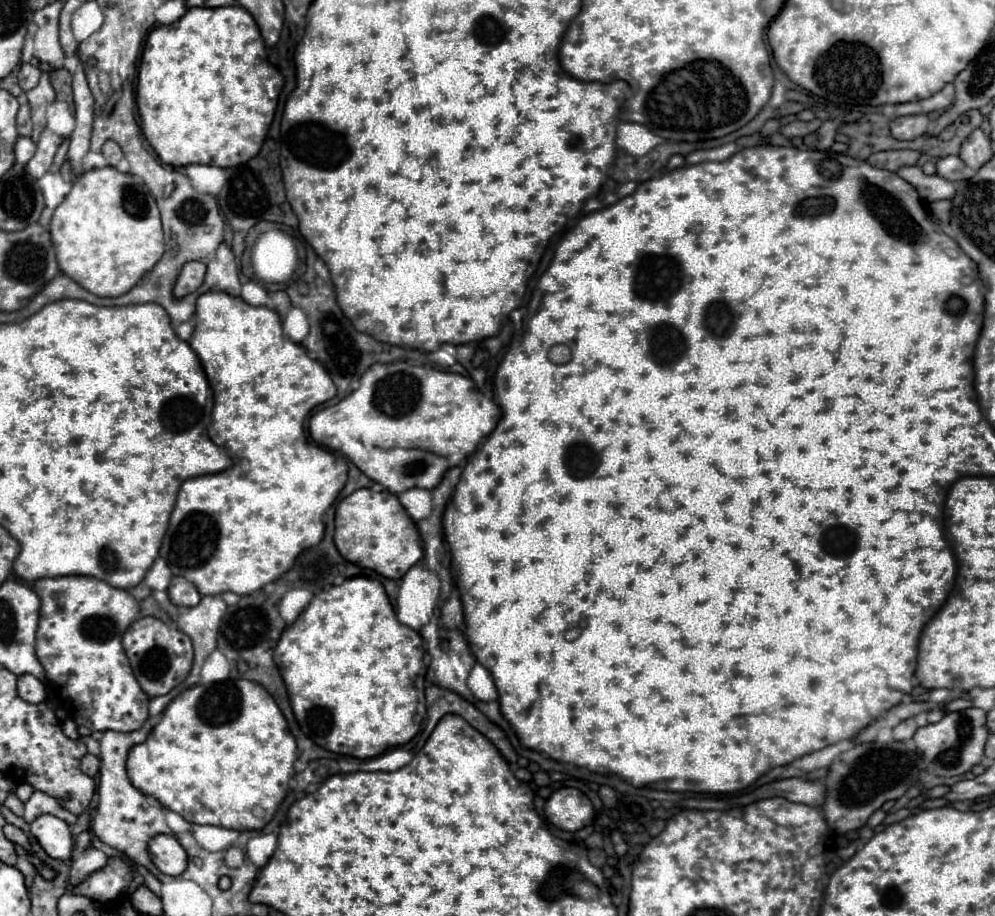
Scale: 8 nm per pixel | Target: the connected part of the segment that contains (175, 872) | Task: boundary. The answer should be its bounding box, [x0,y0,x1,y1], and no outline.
[147,834,187,876]

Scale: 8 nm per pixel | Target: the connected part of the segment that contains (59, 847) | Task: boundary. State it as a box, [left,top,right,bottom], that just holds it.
[31,814,73,860]

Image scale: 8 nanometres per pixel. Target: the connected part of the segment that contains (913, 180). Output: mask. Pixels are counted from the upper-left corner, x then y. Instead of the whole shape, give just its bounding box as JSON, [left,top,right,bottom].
[897,166,955,204]

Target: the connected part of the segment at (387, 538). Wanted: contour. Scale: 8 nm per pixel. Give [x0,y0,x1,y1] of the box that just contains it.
[335,488,423,580]

